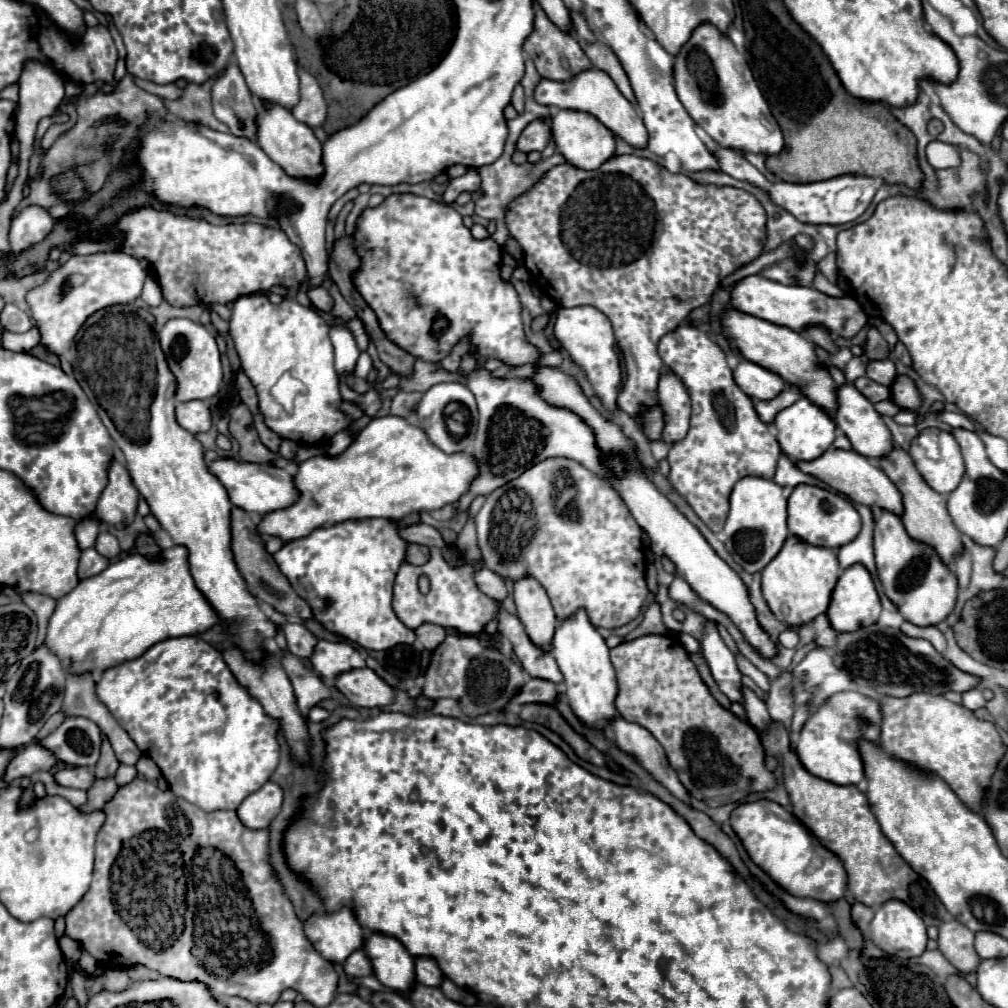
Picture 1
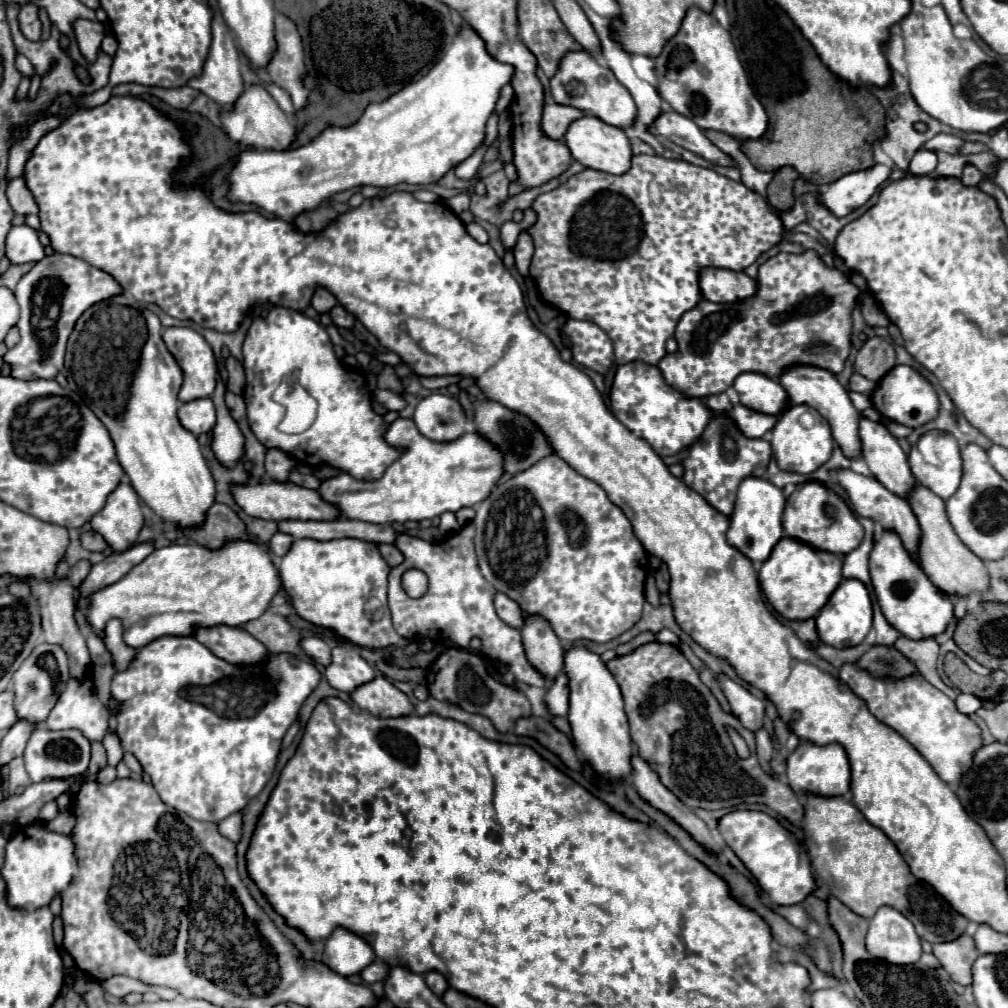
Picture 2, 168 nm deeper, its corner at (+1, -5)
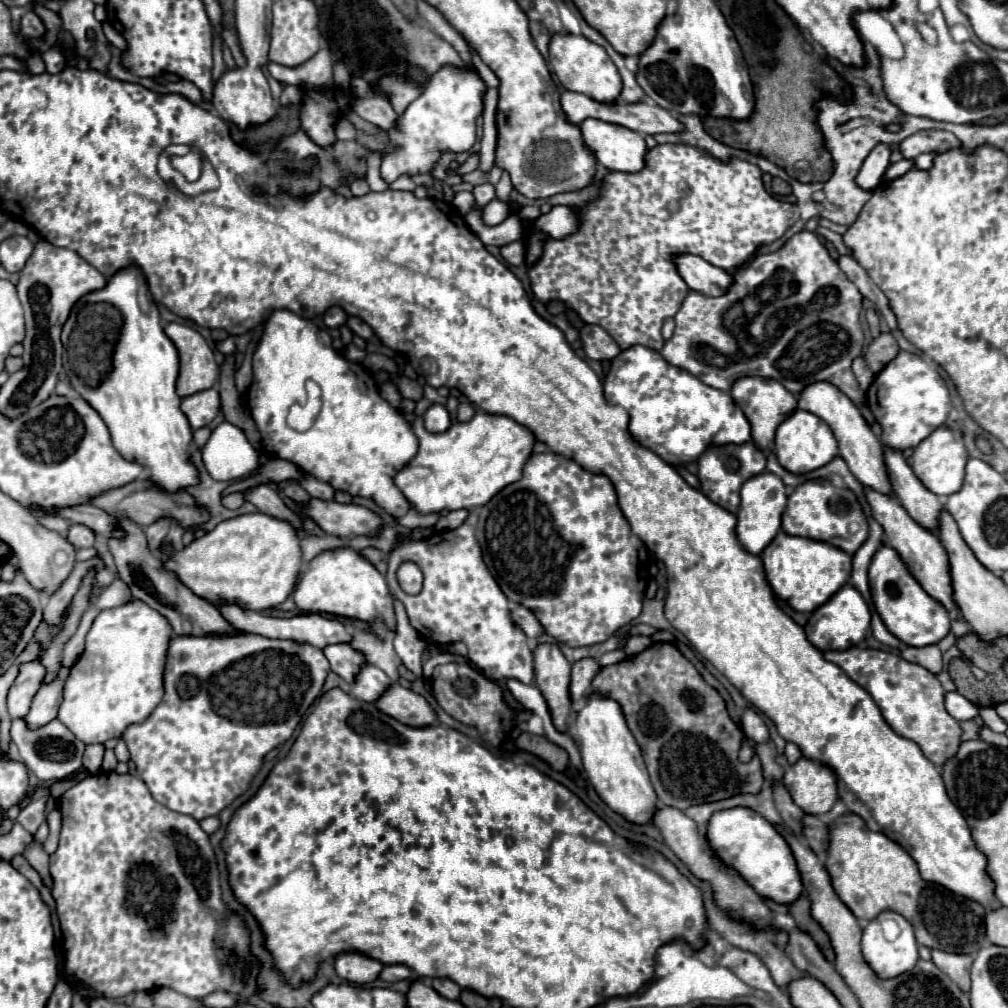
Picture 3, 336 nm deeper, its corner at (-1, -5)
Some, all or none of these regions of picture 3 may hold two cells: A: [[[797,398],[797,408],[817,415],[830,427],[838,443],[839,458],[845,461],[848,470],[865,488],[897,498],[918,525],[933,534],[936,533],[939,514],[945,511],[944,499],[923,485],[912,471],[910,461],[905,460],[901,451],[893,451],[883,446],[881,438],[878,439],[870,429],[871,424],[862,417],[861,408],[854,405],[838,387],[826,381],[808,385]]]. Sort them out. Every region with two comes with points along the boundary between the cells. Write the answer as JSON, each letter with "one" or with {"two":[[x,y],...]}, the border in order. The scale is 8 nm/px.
{"A":{"two":[[885,448],[883,451],[885,469],[895,496]]}}

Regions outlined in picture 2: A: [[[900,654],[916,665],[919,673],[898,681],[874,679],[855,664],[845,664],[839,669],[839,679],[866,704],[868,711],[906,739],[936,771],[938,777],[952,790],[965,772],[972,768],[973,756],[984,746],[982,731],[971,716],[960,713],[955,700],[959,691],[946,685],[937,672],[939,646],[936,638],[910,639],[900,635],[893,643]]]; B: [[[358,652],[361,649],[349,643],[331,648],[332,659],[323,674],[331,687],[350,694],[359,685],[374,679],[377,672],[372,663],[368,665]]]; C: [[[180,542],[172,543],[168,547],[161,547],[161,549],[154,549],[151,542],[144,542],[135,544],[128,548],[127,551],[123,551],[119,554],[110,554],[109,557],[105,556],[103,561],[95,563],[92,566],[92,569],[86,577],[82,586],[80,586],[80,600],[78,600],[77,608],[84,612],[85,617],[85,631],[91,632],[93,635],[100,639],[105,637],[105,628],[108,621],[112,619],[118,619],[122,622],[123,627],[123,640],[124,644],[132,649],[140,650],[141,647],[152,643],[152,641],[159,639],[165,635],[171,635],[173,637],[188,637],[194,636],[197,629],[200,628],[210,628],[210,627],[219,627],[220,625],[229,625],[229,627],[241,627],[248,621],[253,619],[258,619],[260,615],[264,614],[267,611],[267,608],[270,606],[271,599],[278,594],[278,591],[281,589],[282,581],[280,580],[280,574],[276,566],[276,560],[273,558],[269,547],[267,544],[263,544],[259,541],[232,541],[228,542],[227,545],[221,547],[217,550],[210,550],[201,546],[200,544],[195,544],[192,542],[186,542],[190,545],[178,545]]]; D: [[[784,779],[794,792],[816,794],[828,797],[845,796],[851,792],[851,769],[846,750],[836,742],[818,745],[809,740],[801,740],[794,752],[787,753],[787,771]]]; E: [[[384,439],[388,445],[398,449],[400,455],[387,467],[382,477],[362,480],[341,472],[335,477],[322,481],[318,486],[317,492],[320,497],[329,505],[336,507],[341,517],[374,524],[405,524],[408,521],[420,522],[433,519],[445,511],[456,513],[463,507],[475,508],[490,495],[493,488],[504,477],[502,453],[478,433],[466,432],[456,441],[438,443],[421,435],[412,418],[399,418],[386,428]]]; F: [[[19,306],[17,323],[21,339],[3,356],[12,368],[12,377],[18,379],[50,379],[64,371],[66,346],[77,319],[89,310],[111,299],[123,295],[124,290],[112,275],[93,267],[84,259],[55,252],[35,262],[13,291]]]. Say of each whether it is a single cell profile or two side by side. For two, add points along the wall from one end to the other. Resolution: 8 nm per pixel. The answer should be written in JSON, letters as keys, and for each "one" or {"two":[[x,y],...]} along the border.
{"A":{"two":[[919,673],[923,678],[954,700]]},"B":"one","C":{"two":[[153,548],[118,580],[94,590],[87,597],[88,603],[86,608],[82,610]]},"D":"one","E":"one","F":"one"}

